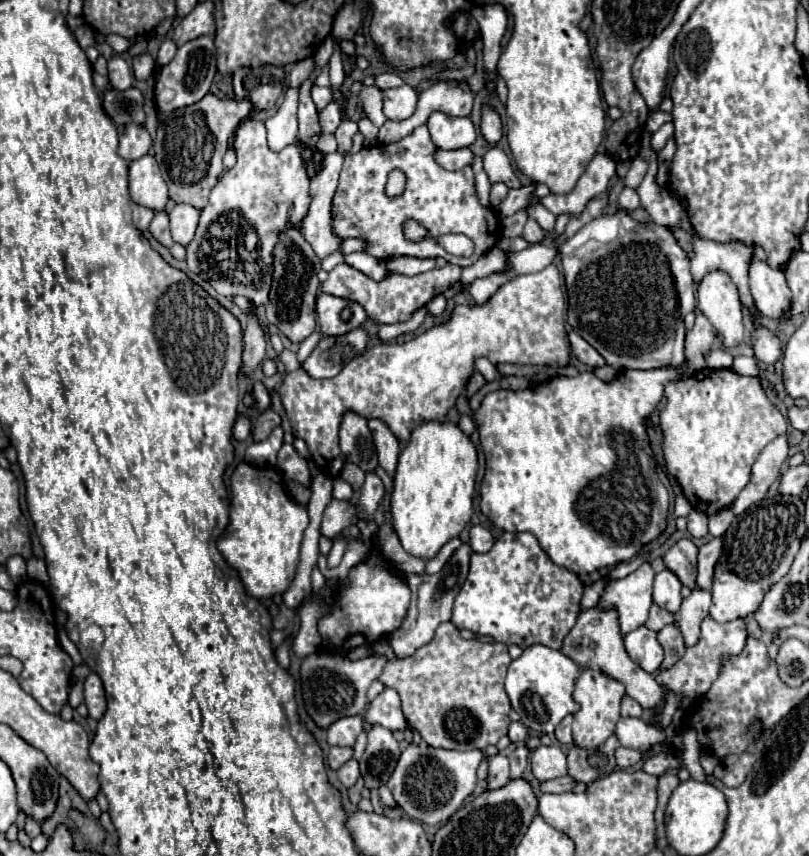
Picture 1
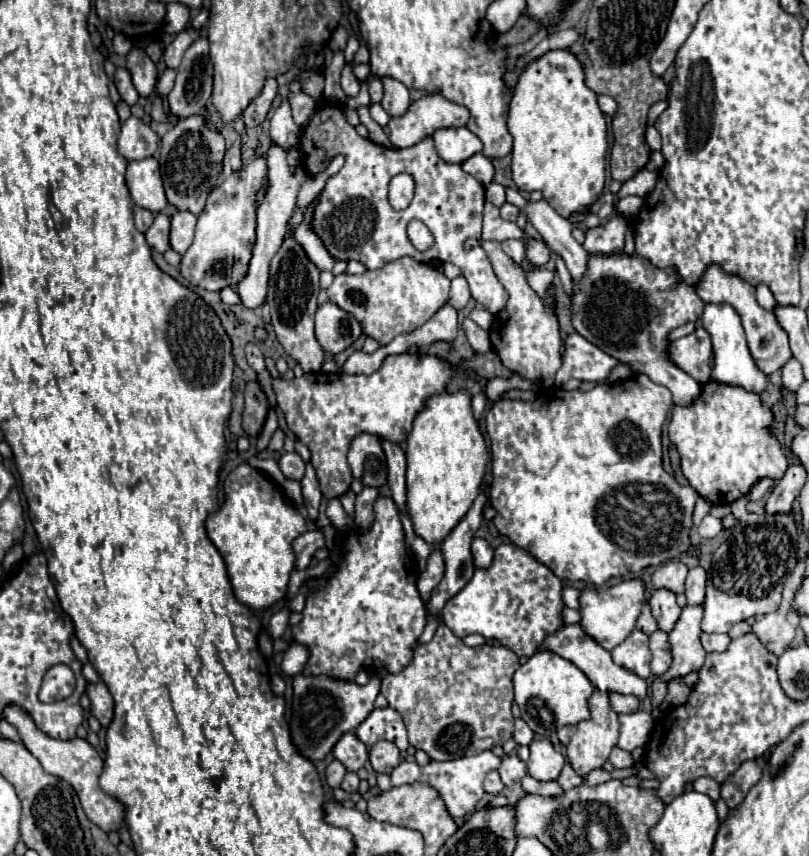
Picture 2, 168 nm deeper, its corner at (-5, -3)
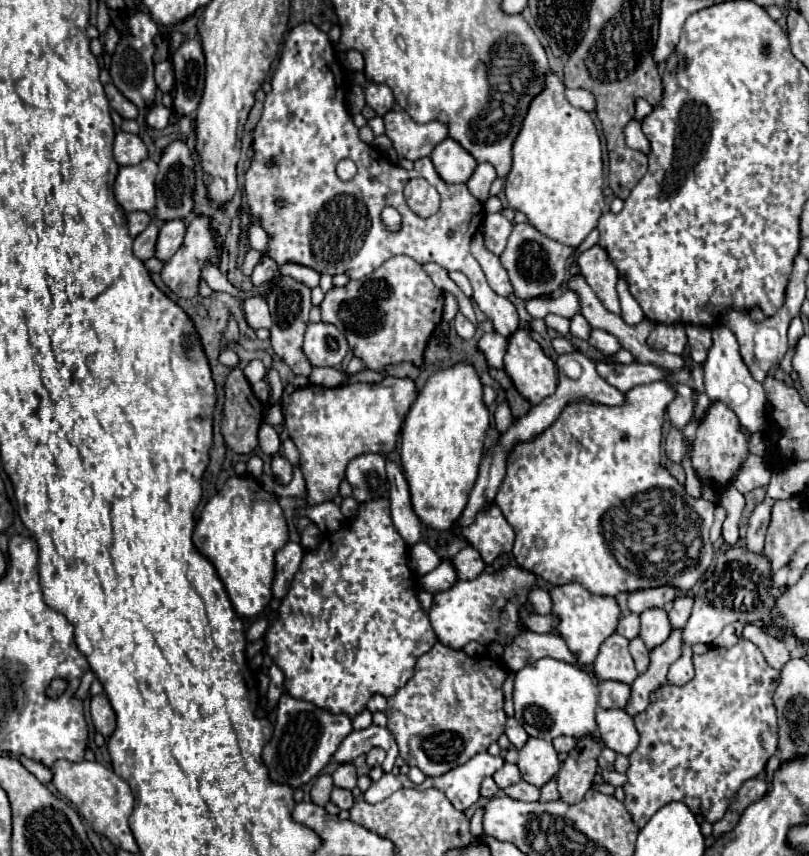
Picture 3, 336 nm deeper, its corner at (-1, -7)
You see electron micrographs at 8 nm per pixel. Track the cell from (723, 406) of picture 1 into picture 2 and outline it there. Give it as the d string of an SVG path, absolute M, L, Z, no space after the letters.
M710 381L702 387L700 397L690 407L674 407L670 425L668 425L668 437L676 445L680 457L682 457L682 471L690 485L706 497L712 505L724 505L732 503L738 497L744 497L754 483L758 483L762 477L770 477L772 481L780 481L788 459L784 455L784 449L780 443L772 437L774 415L772 411L762 403L760 395L746 393L744 389L722 385L716 381Z

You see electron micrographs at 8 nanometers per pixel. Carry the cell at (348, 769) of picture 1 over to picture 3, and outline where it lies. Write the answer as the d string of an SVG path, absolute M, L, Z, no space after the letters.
M334 787L334 791L332 791L332 799L330 799L330 801L336 803L340 809L350 809L352 803L354 803L354 799L352 799L352 791L350 791L350 789L338 789L338 787Z

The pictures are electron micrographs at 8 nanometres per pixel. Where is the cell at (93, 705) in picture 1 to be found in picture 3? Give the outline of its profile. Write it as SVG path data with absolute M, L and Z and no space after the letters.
M104 693L92 697L90 715L92 715L92 723L94 723L96 731L102 733L104 737L110 737L116 727L116 715L114 715L114 709L110 707L110 701Z

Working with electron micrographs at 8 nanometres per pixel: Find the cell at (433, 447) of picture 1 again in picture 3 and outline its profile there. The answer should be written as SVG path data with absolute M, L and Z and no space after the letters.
M460 363L430 375L406 415L400 447L412 507L426 527L448 531L462 515L478 477L486 429L488 409L482 401L482 383L472 365Z

